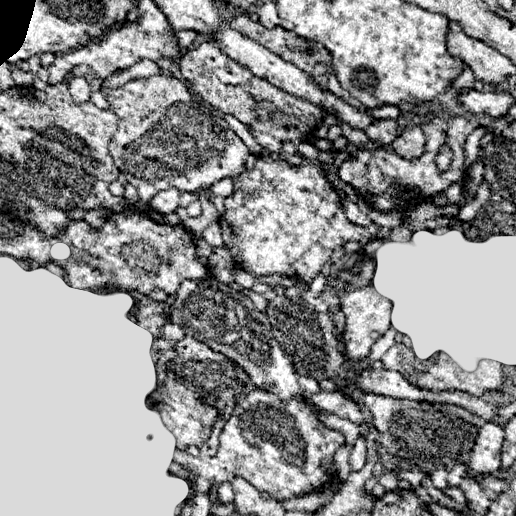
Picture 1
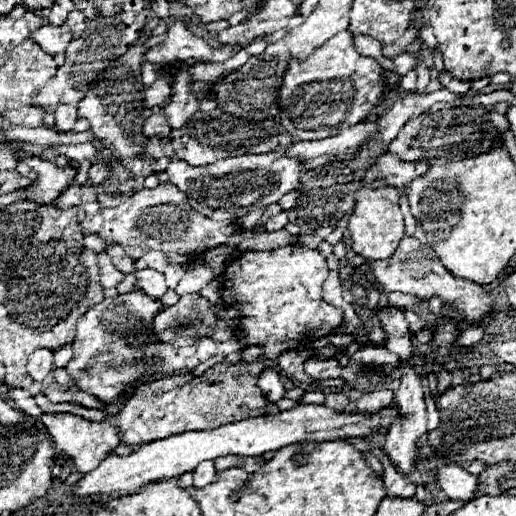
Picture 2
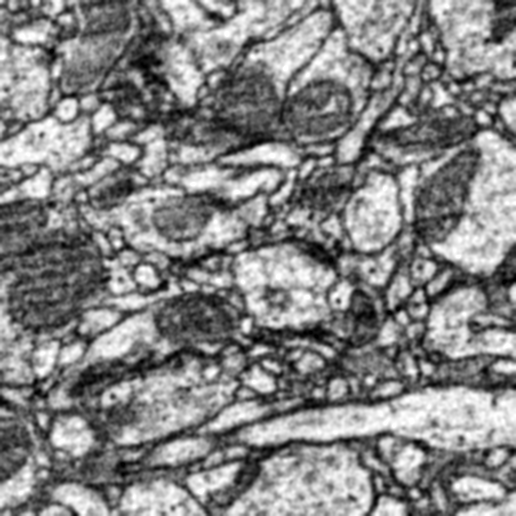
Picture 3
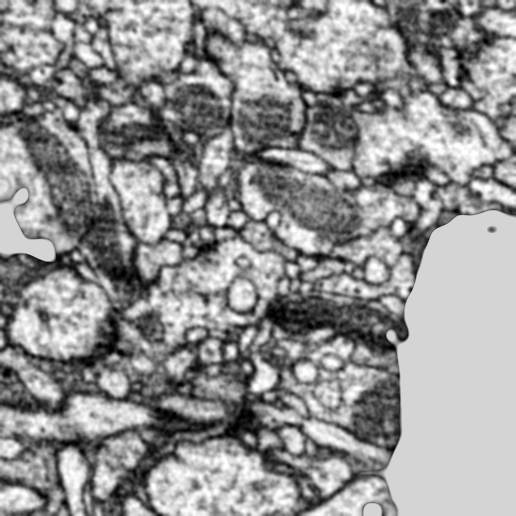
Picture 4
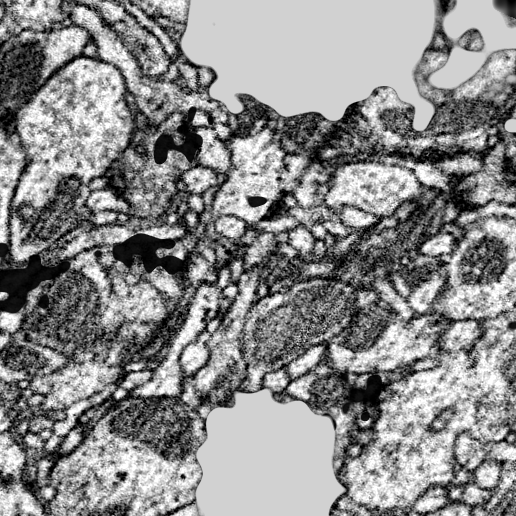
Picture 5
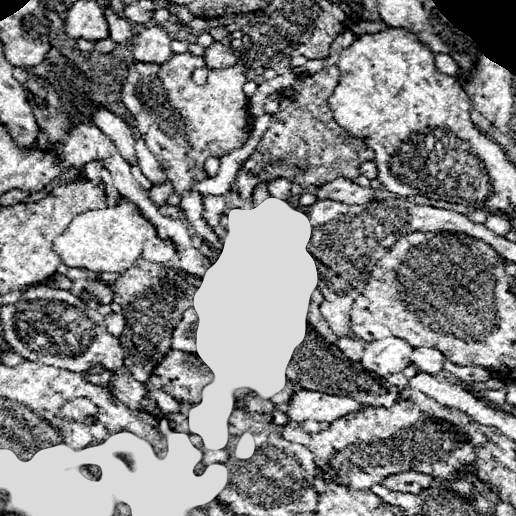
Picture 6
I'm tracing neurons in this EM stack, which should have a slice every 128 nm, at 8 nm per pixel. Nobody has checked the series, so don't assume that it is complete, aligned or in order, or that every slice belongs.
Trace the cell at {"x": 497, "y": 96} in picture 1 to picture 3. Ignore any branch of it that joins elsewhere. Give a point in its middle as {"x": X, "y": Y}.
{"x": 467, "y": 490}

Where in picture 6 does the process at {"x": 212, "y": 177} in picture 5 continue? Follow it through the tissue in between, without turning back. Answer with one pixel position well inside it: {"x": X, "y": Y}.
{"x": 280, "y": 190}

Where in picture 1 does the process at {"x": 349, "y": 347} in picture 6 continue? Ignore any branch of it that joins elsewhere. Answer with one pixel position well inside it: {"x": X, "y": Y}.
{"x": 165, "y": 201}

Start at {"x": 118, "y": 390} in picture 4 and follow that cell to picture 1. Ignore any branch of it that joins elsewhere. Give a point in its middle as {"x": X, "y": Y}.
{"x": 410, "y": 143}

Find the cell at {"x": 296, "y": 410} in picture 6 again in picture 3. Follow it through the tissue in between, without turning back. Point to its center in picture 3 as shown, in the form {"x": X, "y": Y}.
{"x": 229, "y": 185}

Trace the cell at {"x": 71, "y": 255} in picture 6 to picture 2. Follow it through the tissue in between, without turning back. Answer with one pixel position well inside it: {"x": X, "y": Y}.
{"x": 375, "y": 226}

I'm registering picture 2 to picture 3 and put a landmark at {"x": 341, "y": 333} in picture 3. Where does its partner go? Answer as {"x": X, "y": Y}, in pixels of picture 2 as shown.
{"x": 341, "y": 333}

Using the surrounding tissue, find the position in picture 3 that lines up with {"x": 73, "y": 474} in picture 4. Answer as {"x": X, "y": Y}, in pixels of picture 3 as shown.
{"x": 442, "y": 474}

